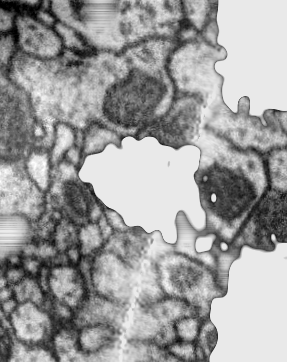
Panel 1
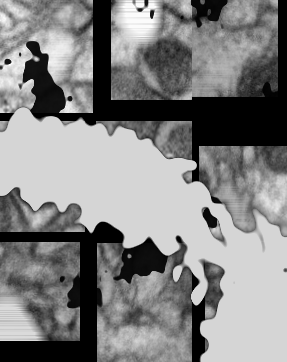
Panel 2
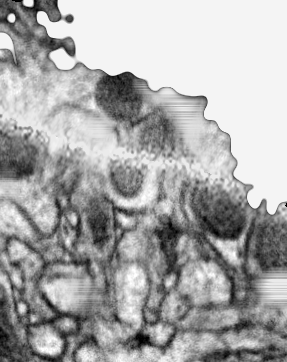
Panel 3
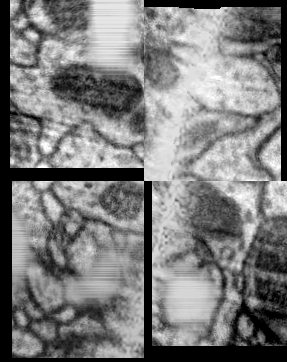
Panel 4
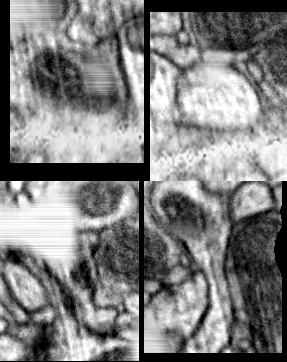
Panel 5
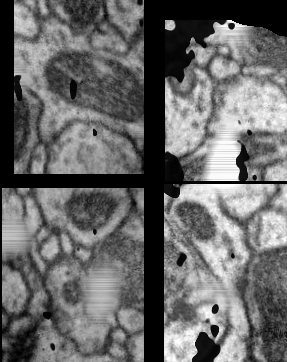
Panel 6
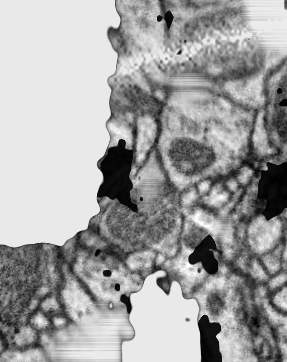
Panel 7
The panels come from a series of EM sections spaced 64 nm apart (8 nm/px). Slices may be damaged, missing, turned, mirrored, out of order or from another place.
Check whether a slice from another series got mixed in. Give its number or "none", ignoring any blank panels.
none

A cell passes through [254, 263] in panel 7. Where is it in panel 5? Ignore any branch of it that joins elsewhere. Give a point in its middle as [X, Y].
[47, 317]

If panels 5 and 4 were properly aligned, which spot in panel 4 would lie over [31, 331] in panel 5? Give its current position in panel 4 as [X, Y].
[42, 328]

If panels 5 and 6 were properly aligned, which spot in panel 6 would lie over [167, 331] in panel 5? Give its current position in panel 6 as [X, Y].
[183, 356]

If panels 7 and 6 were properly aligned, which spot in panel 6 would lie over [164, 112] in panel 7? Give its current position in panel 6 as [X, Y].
[136, 158]

